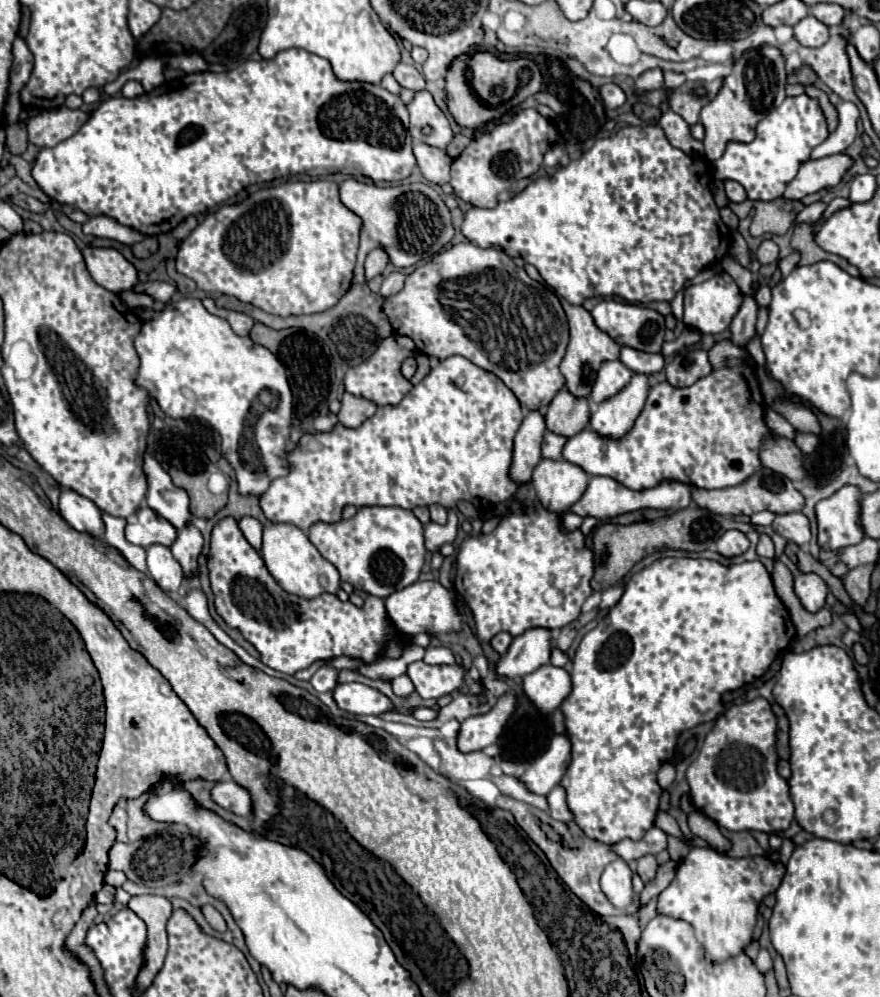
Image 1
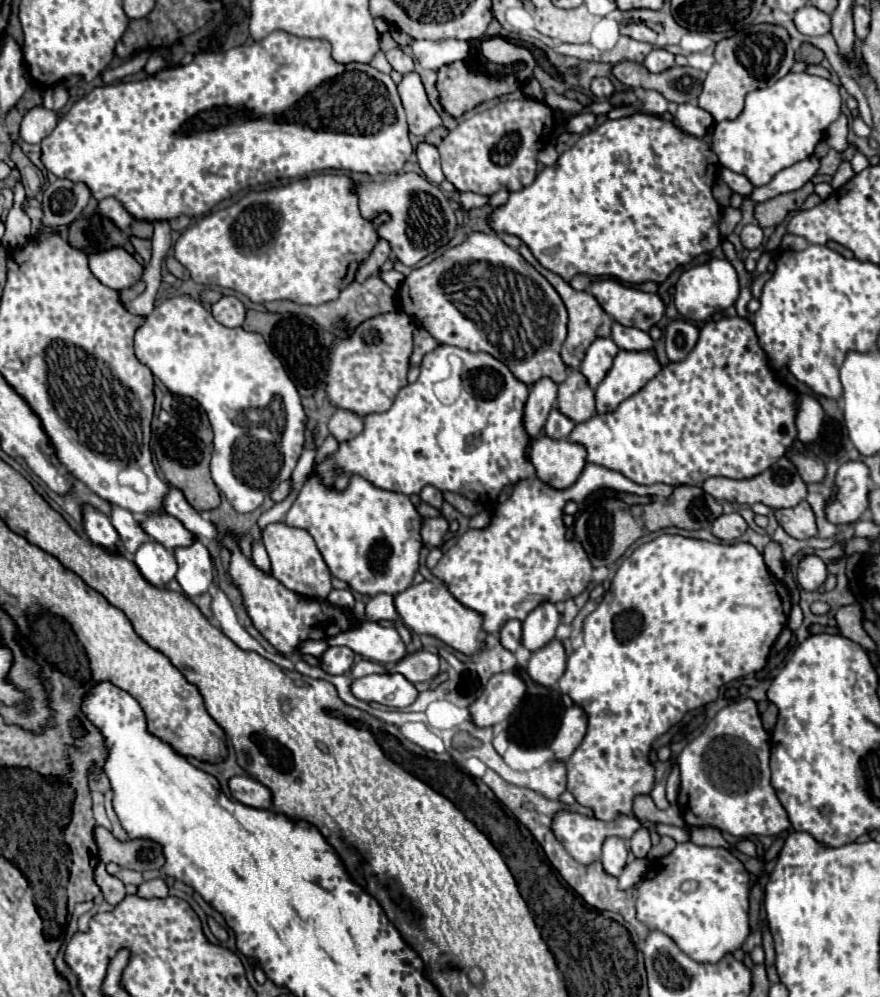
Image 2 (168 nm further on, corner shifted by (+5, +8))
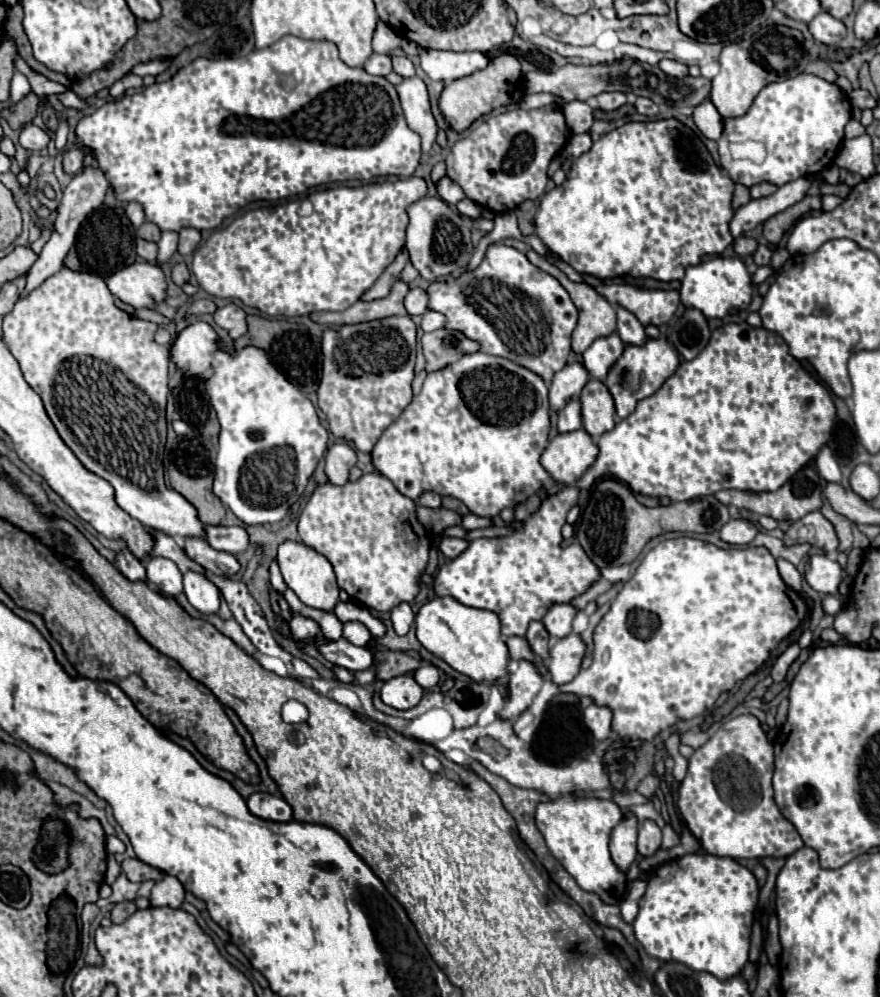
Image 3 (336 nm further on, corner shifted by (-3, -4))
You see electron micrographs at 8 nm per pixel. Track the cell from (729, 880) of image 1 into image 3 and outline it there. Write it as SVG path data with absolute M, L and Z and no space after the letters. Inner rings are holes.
M710 853L684 855L658 867L648 877L640 913L632 927L650 957L678 961L692 971L706 971L724 981L738 975L748 963L750 929L758 898L756 877L734 859Z

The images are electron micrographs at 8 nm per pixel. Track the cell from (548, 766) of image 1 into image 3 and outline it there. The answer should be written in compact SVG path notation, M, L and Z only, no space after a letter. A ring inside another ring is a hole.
M590 705L584 711L584 721L586 727L592 731L596 739L606 739L610 733L610 723L612 723L612 711L610 707L600 707L600 705Z

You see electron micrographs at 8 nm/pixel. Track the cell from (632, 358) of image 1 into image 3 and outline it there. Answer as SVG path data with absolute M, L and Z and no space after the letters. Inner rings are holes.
M616 305L616 313L618 313L616 331L622 337L622 341L626 345L642 345L642 341L646 341L646 333L644 333L644 325L636 319L636 315L620 305Z

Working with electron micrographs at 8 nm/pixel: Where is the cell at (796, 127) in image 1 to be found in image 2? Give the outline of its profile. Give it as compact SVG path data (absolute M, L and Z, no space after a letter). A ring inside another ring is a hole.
M788 73L772 87L746 95L746 107L734 121L720 121L712 129L712 151L718 155L722 167L742 173L754 187L768 185L776 173L812 155L818 141L824 139L826 129L840 115L840 87L830 79L814 77L808 73Z

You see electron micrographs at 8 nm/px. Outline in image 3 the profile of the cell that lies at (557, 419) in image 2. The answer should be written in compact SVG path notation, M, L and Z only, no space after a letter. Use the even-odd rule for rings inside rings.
M570 401L560 413L558 413L558 431L568 433L582 427L582 413L580 413L580 401Z

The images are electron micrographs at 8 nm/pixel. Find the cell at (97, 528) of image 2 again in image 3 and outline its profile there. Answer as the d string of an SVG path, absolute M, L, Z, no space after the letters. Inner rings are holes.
M128 549L120 551L116 555L116 561L118 561L120 573L124 577L128 577L130 581L146 581L146 569L144 569L144 565Z

